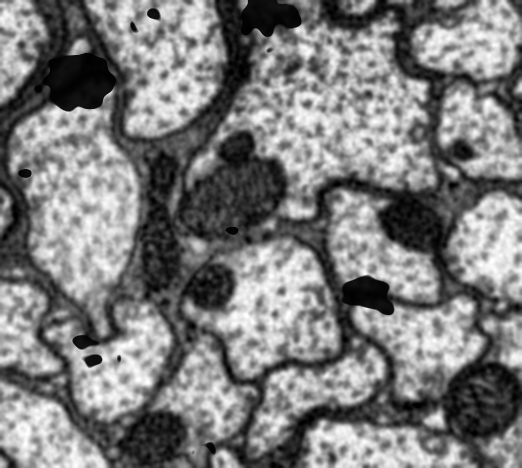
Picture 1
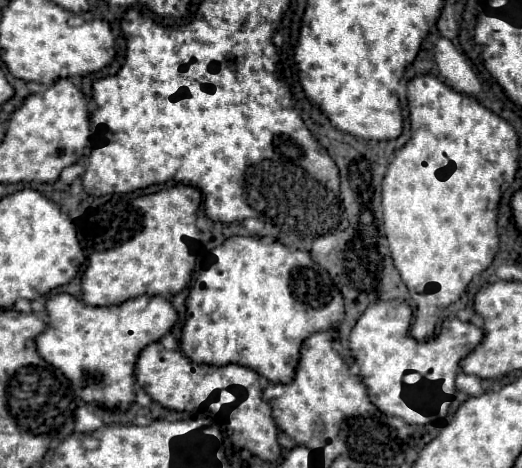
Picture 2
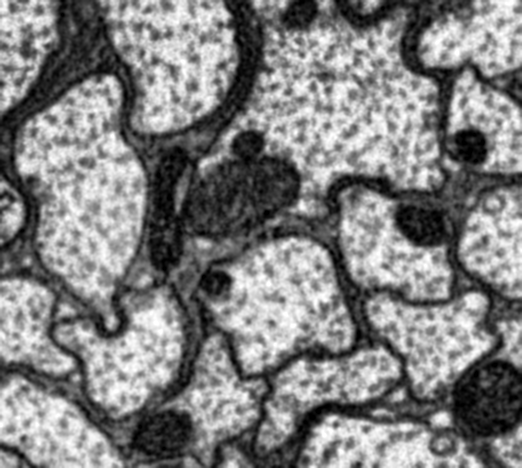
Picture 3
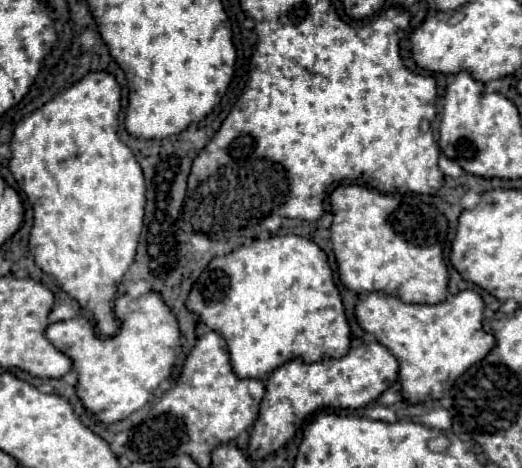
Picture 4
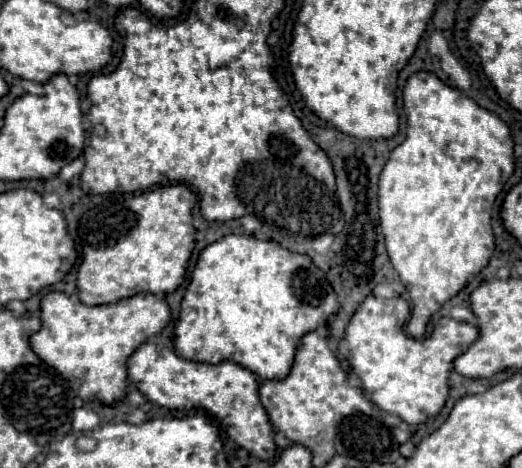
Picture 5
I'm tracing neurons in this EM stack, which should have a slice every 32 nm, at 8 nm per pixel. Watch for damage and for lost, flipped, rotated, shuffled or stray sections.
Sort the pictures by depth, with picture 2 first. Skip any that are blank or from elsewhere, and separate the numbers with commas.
2, 1, 5, 4, 3

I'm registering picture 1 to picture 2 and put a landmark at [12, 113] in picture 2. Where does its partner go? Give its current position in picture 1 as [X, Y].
[509, 113]

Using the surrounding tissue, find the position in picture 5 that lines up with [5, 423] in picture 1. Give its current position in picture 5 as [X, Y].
[516, 423]

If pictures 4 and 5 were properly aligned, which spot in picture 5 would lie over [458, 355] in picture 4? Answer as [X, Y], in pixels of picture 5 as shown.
[63, 355]

